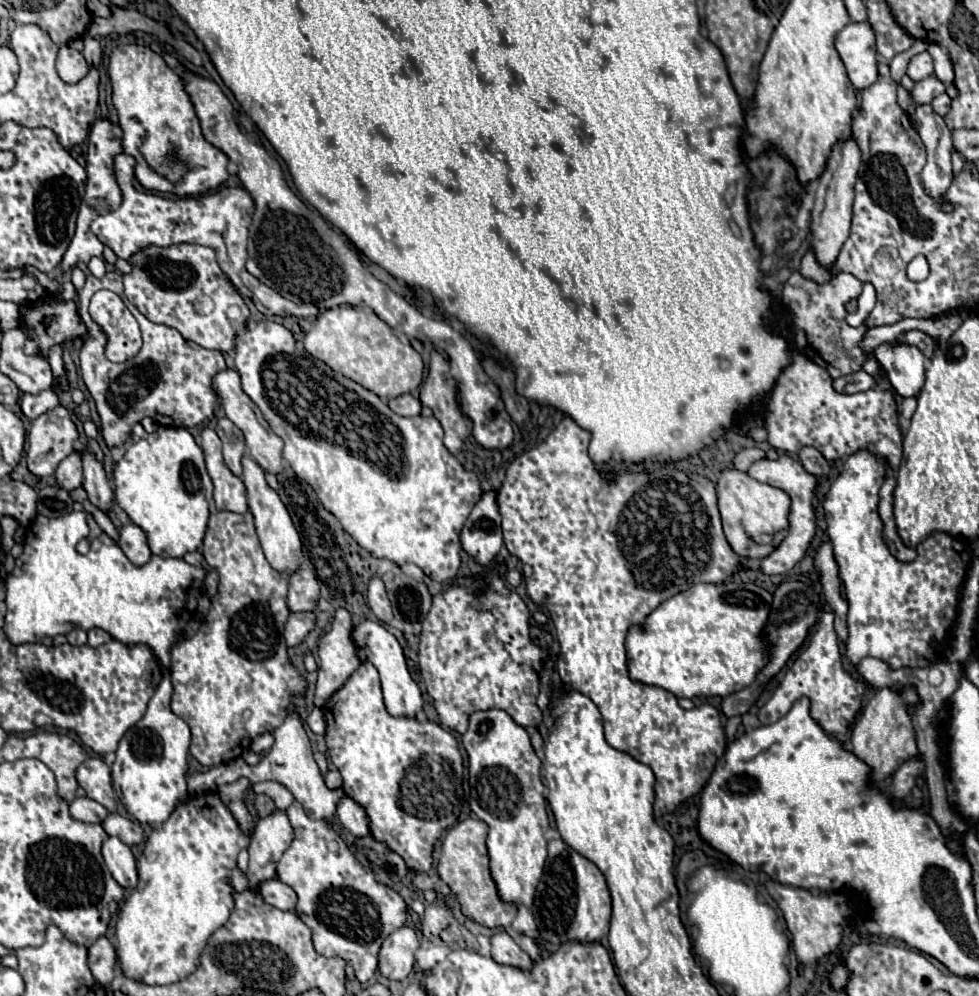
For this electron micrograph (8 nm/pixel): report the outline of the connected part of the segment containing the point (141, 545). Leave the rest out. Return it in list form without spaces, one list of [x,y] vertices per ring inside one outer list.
[[[128,524],[120,530],[118,544],[134,566],[144,566],[152,558],[152,552],[146,542],[146,534],[136,524]]]

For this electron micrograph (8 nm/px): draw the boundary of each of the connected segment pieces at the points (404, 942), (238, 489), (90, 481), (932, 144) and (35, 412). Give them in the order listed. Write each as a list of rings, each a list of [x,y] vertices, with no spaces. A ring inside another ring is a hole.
[[[408,926],[392,932],[380,948],[380,974],[388,980],[406,980],[414,968],[414,952],[420,948],[416,932]]]
[[[204,428],[200,436],[202,436],[200,446],[206,456],[206,468],[214,486],[213,499],[216,502],[216,508],[238,512],[238,514],[248,512],[244,482],[238,476],[234,476],[224,464],[222,444],[220,444],[218,434],[210,428]]]
[[[82,450],[82,460],[84,460],[84,482],[82,482],[82,486],[88,492],[90,502],[96,508],[100,508],[102,512],[110,512],[114,492],[108,484],[108,478],[104,474],[102,464],[94,458],[94,454],[90,450]]]
[[[916,104],[914,108],[916,108],[916,112],[914,112],[912,122],[914,122],[914,128],[918,130],[918,134],[920,134],[922,142],[924,142],[924,146],[926,146],[926,152],[928,152],[928,162],[926,162],[922,174],[920,174],[922,188],[926,190],[926,194],[930,194],[930,198],[936,200],[942,210],[951,212],[953,206],[944,201],[944,194],[946,194],[946,190],[950,188],[954,178],[951,160],[951,150],[953,147],[952,132],[948,130],[944,118],[938,116],[938,114],[932,110],[930,104]]]
[[[44,390],[42,394],[24,394],[20,402],[22,412],[30,420],[36,420],[40,414],[44,414],[46,410],[52,410],[58,404],[60,404],[58,394],[54,390]]]

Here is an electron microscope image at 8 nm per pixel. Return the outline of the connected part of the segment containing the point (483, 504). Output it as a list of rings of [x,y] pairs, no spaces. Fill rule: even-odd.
[[[484,492],[460,532],[460,544],[478,564],[490,564],[502,548],[502,526],[494,492]]]

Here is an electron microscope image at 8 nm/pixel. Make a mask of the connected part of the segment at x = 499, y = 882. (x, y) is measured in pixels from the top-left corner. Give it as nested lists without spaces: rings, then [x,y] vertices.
[[[478,710],[470,714],[470,726],[462,736],[462,746],[468,752],[470,770],[470,808],[472,812],[488,824],[488,854],[490,870],[496,882],[498,894],[504,902],[516,902],[520,906],[530,906],[536,886],[542,876],[546,860],[546,838],[544,830],[548,826],[548,812],[544,800],[544,784],[540,778],[540,758],[536,756],[526,728],[518,726],[504,710]]]

